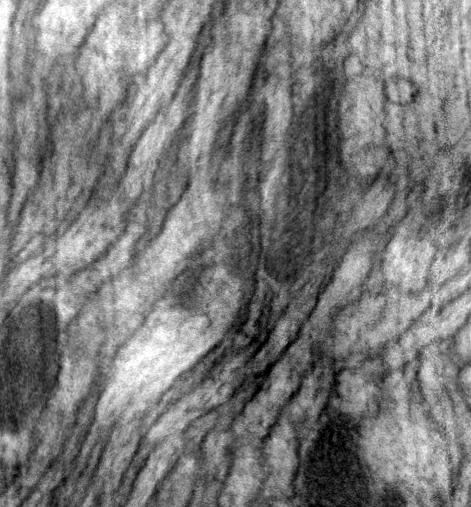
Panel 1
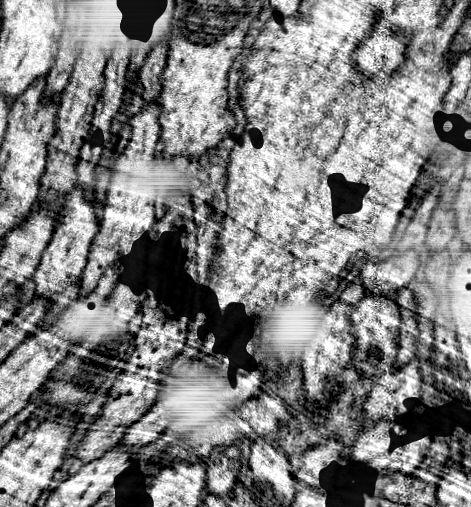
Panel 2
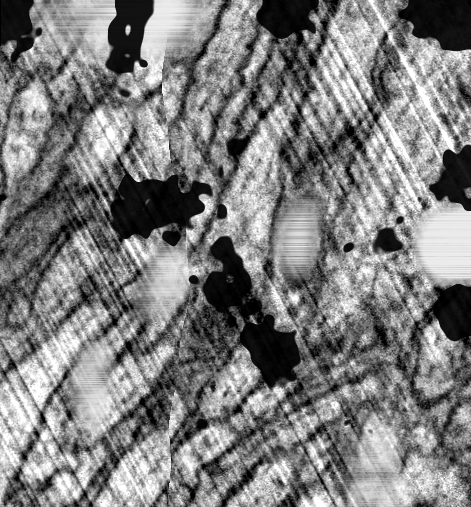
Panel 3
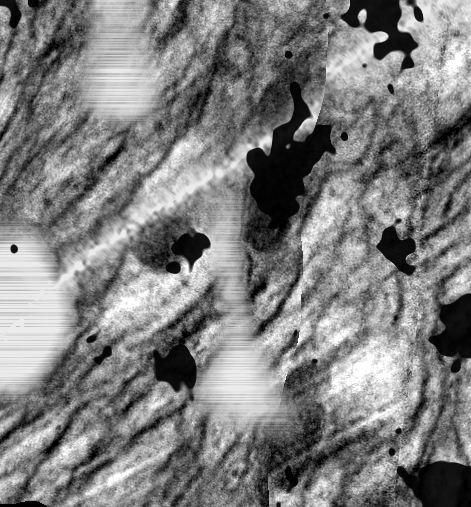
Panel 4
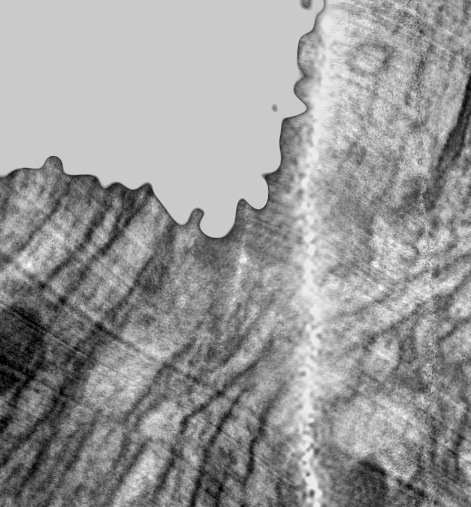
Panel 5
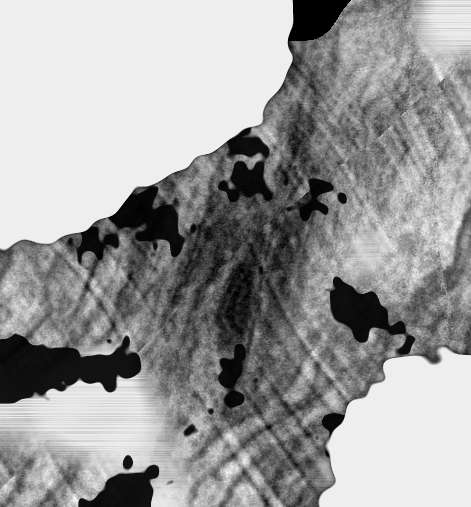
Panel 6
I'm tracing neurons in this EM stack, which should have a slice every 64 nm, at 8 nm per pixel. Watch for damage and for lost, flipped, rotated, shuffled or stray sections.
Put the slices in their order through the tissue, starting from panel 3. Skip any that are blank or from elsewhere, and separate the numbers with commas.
3, 2, 6, 5, 1, 4

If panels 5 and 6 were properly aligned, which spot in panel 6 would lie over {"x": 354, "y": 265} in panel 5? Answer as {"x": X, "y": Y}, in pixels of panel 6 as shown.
{"x": 367, "y": 360}

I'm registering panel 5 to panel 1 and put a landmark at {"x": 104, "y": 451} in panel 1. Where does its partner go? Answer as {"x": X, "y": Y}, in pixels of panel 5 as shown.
{"x": 98, "y": 421}

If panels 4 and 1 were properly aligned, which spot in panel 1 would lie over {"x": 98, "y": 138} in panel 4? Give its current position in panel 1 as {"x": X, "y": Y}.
{"x": 120, "y": 186}

